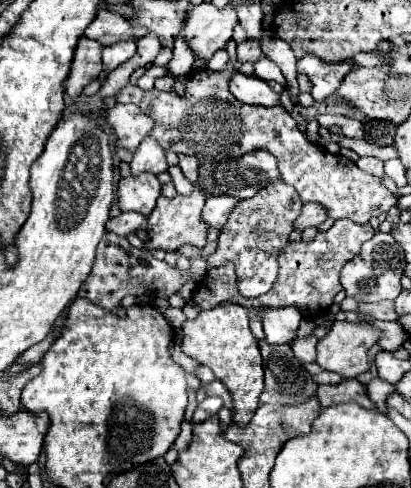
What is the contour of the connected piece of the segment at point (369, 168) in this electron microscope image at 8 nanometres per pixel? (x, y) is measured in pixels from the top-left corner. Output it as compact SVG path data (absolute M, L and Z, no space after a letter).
M360 157L356 164L361 170L378 178L384 175L383 161L376 157Z

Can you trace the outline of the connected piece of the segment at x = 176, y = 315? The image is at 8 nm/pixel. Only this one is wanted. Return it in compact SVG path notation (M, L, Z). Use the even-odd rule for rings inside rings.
M170 306L166 312L164 312L164 316L166 316L166 320L168 320L168 322L170 322L170 324L172 324L176 330L178 330L178 328L182 326L182 322L186 320L186 318L184 318L184 314L182 314L182 310L172 308L172 306Z

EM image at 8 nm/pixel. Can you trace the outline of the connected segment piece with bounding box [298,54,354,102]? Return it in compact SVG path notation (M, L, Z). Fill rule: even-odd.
M308 54L302 60L298 60L298 70L308 74L310 82L314 86L312 96L316 102L322 102L324 98L332 96L338 90L344 76L354 70L354 64L350 64L350 60L340 62L340 64L326 64L318 56Z

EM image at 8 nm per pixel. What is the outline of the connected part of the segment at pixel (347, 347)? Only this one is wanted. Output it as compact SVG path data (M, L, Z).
M334 322L328 334L318 340L316 364L342 378L356 378L370 370L368 348L378 342L380 330L366 324Z

